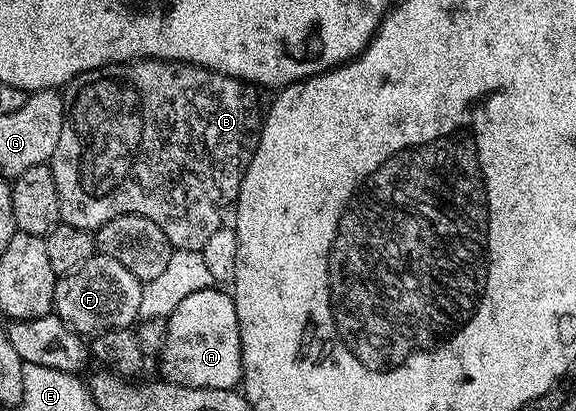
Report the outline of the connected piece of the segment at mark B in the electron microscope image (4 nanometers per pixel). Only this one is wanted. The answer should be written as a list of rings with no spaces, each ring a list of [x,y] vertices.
[[[141,58],[130,62],[120,62],[77,76],[65,87],[61,140],[57,140],[57,148],[49,163],[53,172],[53,181],[57,184],[57,196],[61,200],[60,223],[94,232],[117,216],[136,214],[145,216],[145,220],[153,220],[153,224],[157,224],[157,228],[161,228],[161,232],[165,232],[165,236],[174,249],[202,251],[205,240],[209,240],[209,236],[213,236],[213,232],[223,229],[221,212],[227,205],[235,204],[235,199],[239,196],[241,180],[253,160],[253,152],[259,143],[259,131],[263,129],[261,106],[259,110],[259,94],[260,91],[256,87],[242,82],[240,78],[206,70],[204,66],[194,66],[192,62],[162,62],[159,58]]]

